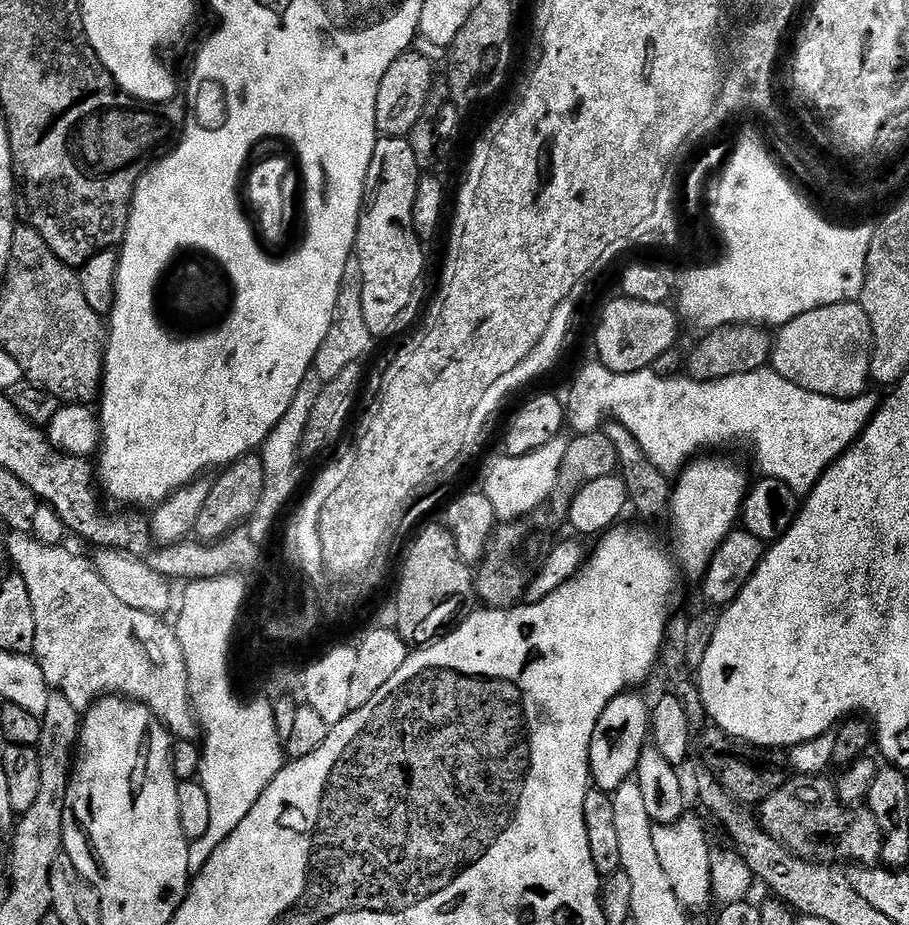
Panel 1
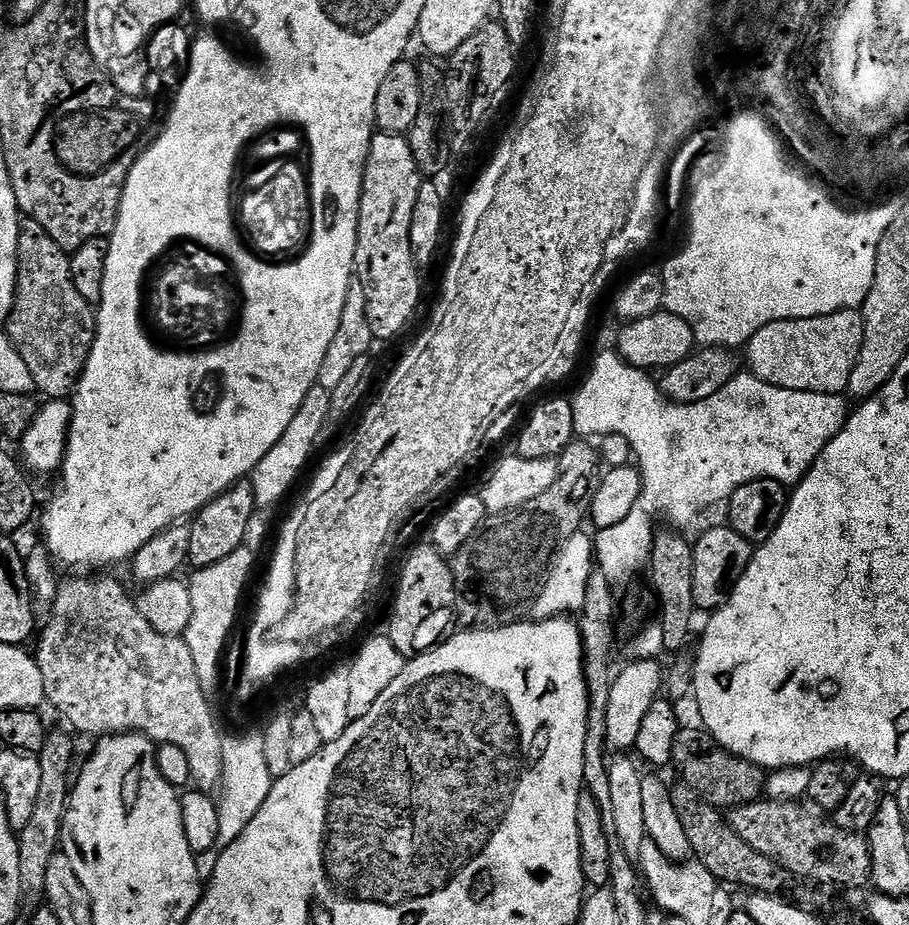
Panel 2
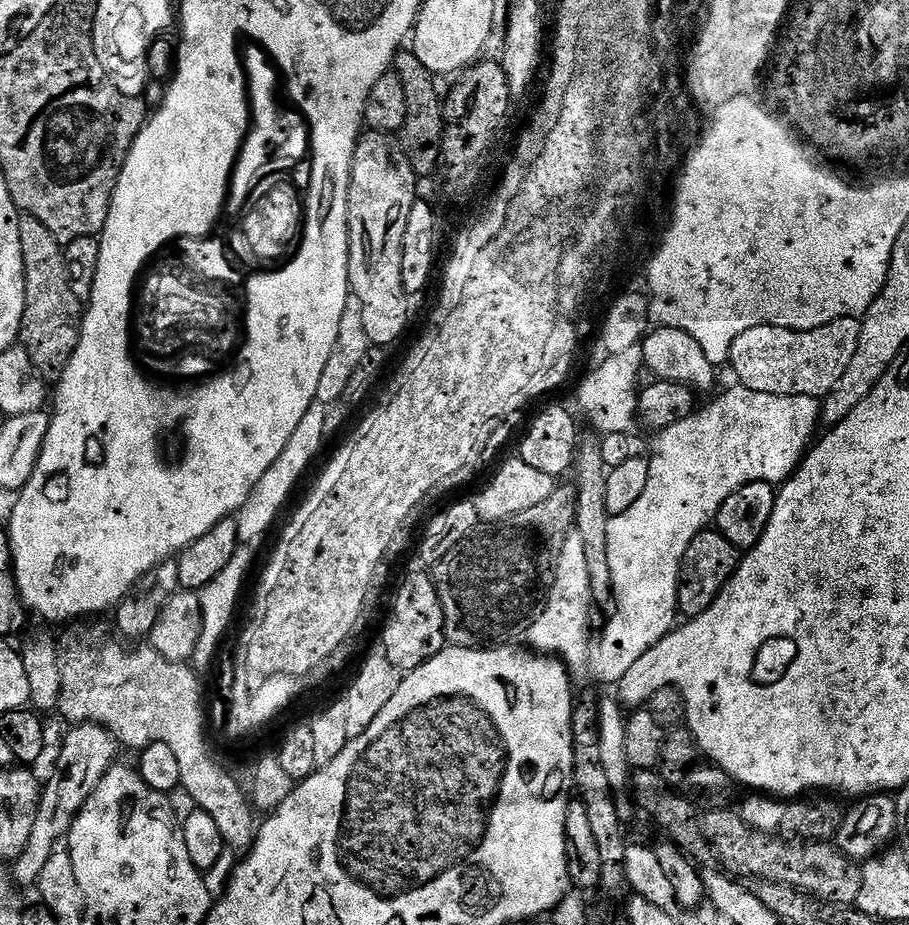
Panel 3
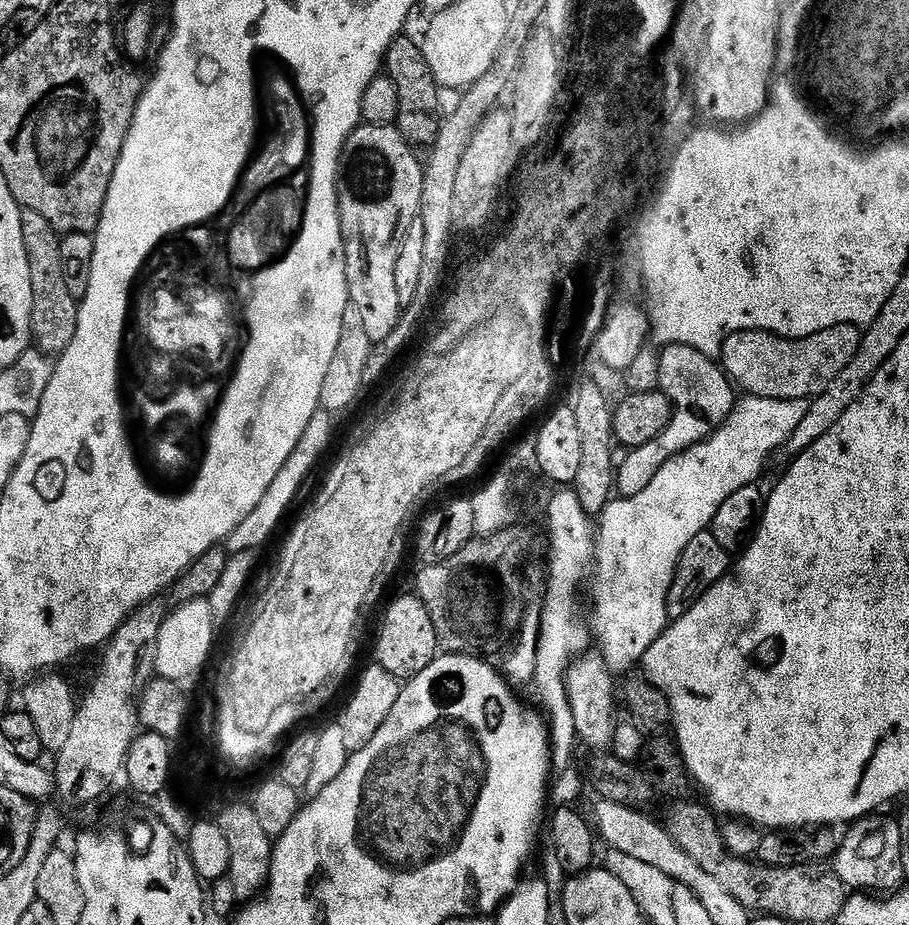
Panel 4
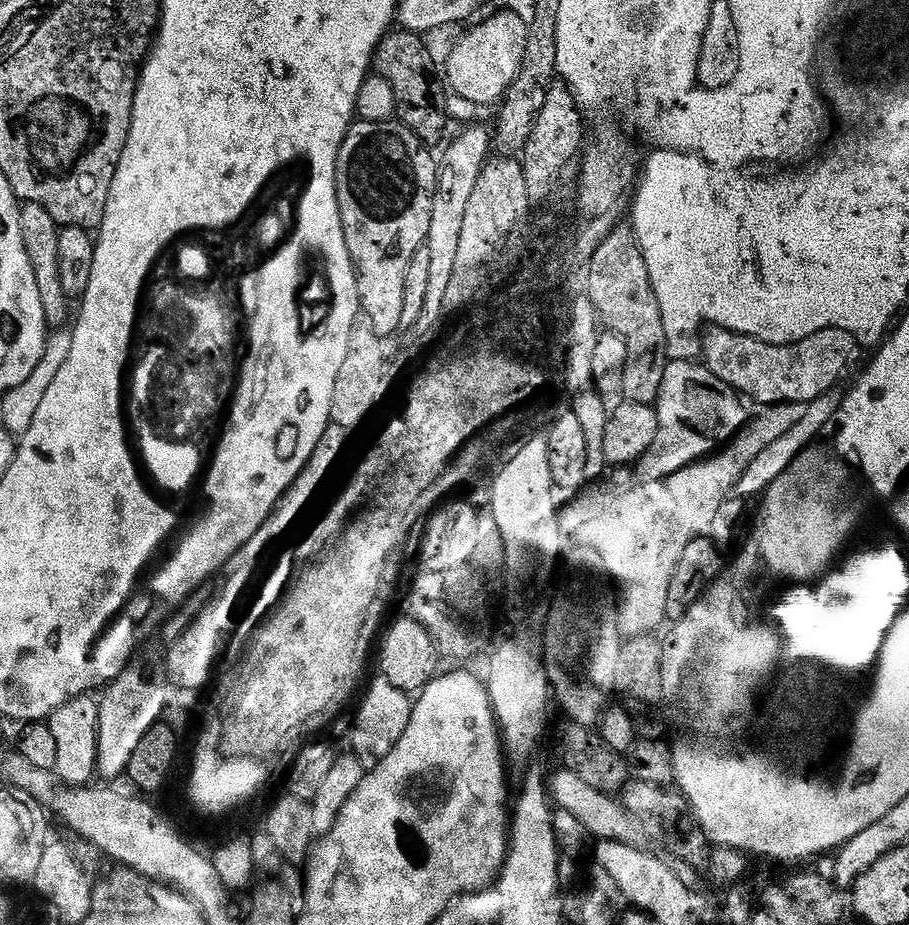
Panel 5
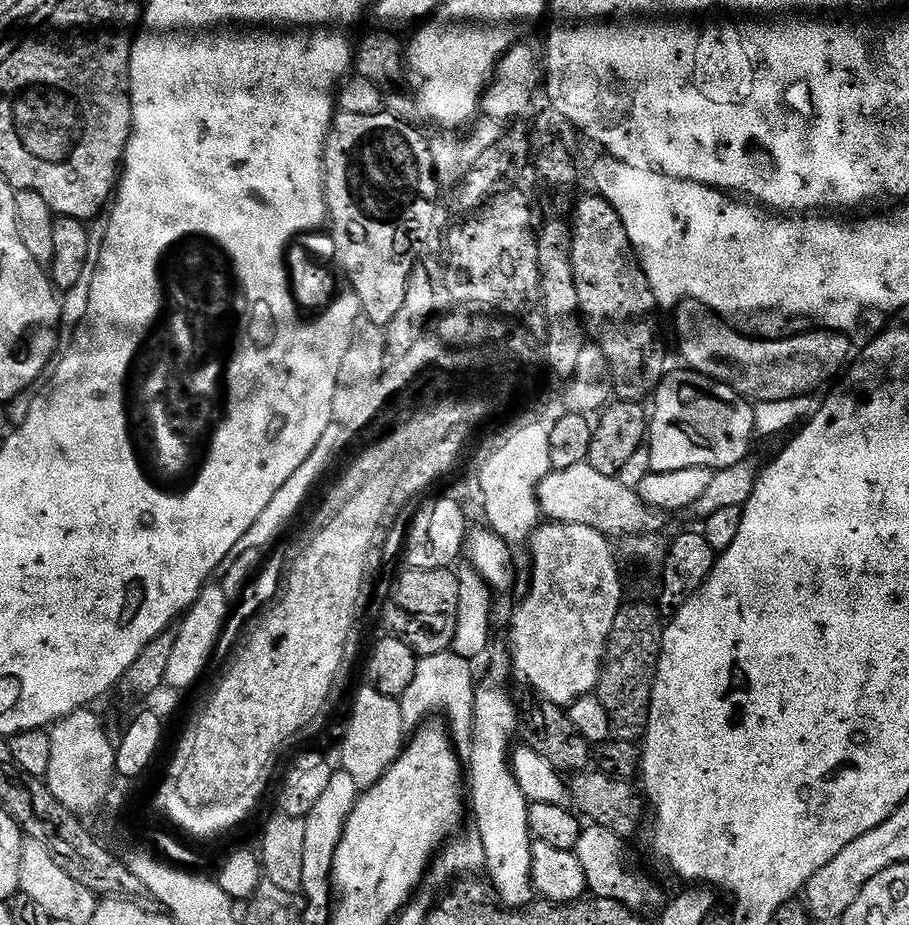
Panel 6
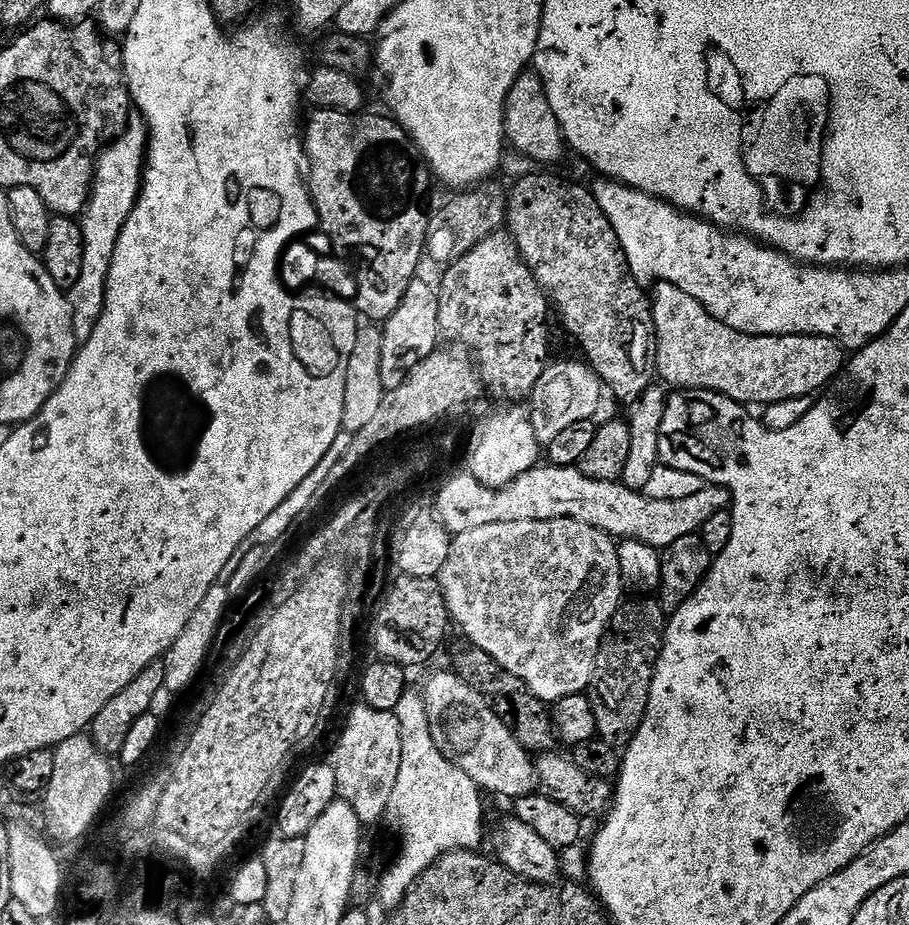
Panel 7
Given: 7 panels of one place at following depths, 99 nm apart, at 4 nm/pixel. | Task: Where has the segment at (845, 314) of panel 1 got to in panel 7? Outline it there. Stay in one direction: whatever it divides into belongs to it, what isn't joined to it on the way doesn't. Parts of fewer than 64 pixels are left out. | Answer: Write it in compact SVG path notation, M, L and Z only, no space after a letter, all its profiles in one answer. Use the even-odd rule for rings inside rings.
M657 283L651 289L650 299L652 301L652 317L656 327L656 370L659 379L669 389L701 388L702 390L711 390L711 392L717 392L731 400L737 400L738 403L745 406L753 406L752 404L780 404L780 406L784 406L790 400L803 400L811 397L811 392L817 391L816 393L819 393L821 390L827 389L839 377L845 367L845 349L841 348L836 341L825 336L751 336L745 332L739 332L722 322L718 322L718 318L714 318L697 300L690 298L690 294L686 294L686 290L678 290L678 286L673 284Z

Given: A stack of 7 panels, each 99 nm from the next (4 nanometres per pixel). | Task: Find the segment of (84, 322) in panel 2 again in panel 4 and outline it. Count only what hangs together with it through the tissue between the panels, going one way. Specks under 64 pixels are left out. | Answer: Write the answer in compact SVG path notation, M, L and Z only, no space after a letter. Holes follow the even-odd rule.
M27 210L21 211L22 218L22 242L26 246L26 258L30 262L30 282L32 283L32 338L35 347L45 354L62 354L70 346L70 342L76 333L78 326L78 314L80 313L80 305L74 298L74 294L70 294L70 290L66 287L66 278L62 278L62 250L60 249L61 233L54 230L54 226L50 226L50 222L46 222L46 218L42 218L42 214L36 214Z

